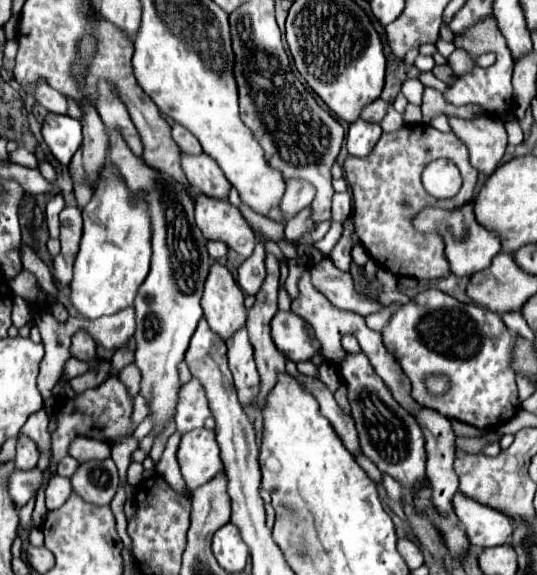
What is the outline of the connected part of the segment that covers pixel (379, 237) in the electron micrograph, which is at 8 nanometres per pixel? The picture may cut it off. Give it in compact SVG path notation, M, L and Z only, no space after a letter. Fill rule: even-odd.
M416 124L406 126L394 134L382 134L372 154L366 158L348 156L344 164L346 180L352 188L354 200L354 228L356 234L370 254L370 258L392 272L398 278L416 278L416 280L438 280L450 274L450 264L444 256L444 242L436 234L420 234L412 228L412 218L424 206L440 208L460 208L474 198L478 172L468 162L468 146L454 132L438 132L432 126ZM446 158L454 162L462 176L462 190L454 198L438 200L426 194L422 186L422 170L438 160Z

